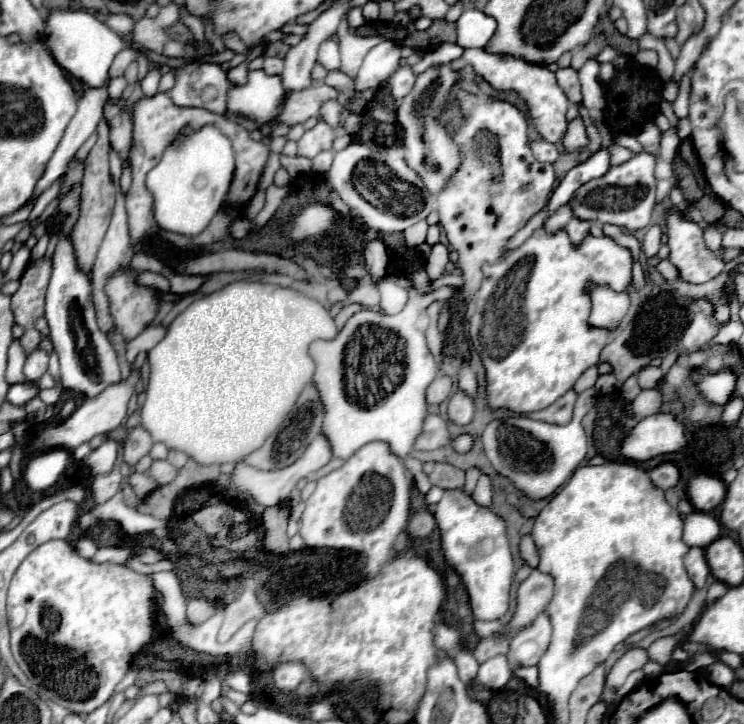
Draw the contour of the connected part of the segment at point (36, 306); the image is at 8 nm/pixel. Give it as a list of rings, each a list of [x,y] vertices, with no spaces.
[[[42,258],[24,272],[20,288],[12,296],[12,312],[16,324],[24,328],[20,344],[24,346],[26,354],[30,354],[42,340],[42,336],[38,336],[38,330],[34,328],[34,320],[44,314],[44,294],[48,280],[50,280],[50,260]]]

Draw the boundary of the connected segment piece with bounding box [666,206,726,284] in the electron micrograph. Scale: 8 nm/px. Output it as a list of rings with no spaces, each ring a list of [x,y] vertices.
[[[676,206],[666,210],[666,228],[668,228],[668,246],[670,246],[670,262],[680,270],[682,278],[692,284],[702,284],[712,280],[724,270],[724,262],[716,258],[704,244],[704,230],[694,222],[684,216],[684,212]]]

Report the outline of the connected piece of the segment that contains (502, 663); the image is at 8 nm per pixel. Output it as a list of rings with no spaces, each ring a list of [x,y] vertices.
[[[494,656],[494,658],[486,660],[484,664],[480,664],[480,670],[478,670],[478,676],[476,676],[476,680],[482,686],[494,688],[494,690],[506,686],[506,682],[510,678],[512,678],[512,670],[510,670],[506,656]]]

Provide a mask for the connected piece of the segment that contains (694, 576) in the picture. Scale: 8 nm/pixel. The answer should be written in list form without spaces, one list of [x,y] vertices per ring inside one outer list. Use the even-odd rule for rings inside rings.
[[[698,546],[690,548],[690,552],[684,558],[684,566],[688,570],[690,580],[694,580],[696,588],[702,588],[706,582],[706,576],[710,574],[710,568],[708,568],[708,562],[704,556],[704,548],[698,548]]]

